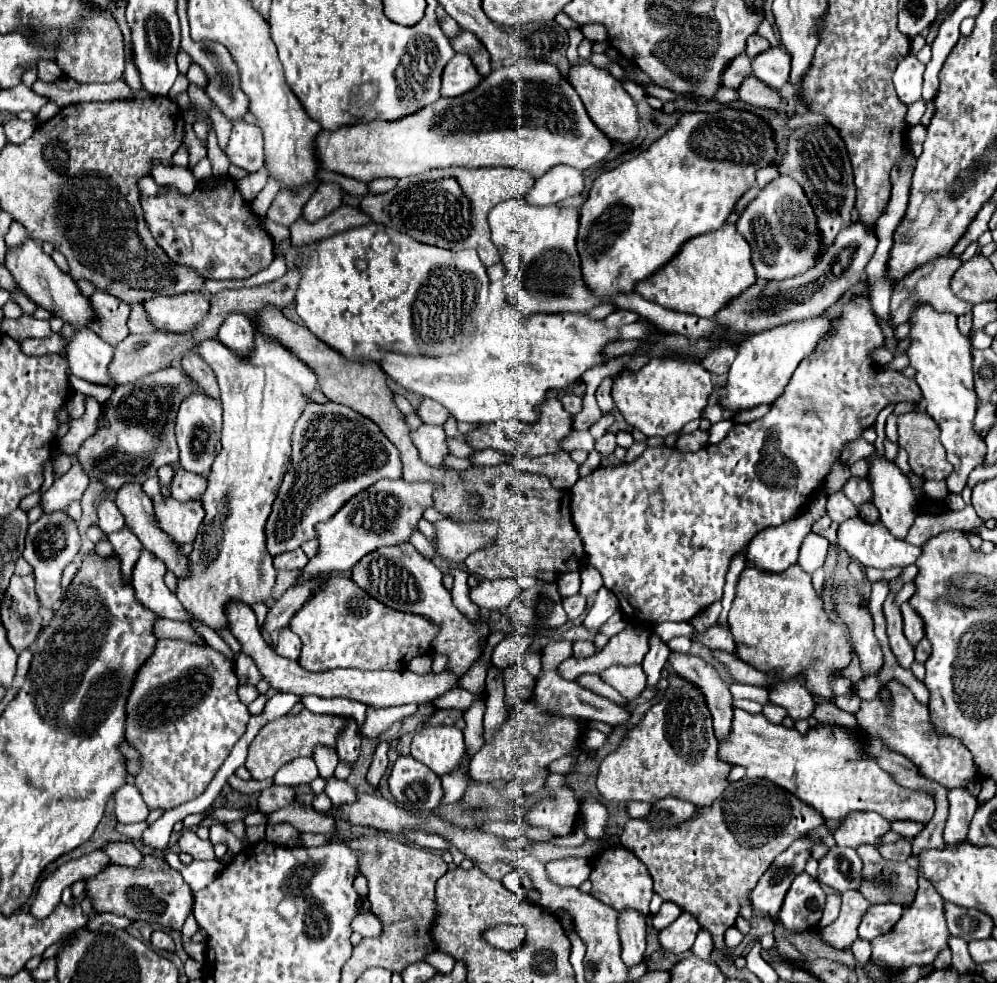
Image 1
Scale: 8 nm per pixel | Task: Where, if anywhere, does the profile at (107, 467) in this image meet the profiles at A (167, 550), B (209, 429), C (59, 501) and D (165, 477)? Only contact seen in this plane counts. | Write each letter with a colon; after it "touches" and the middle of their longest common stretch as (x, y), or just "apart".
A: touches (128, 483)
B: touches (175, 424)
C: touches (84, 469)
D: touches (164, 465)

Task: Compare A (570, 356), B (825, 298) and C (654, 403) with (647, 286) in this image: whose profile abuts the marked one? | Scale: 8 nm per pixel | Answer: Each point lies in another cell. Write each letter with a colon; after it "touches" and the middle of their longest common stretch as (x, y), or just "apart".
A: apart
B: touches (732, 300)
C: apart

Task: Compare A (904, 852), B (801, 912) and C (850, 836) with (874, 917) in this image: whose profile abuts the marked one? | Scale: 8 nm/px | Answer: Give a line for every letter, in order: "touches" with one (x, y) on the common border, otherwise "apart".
A: apart
B: apart
C: apart

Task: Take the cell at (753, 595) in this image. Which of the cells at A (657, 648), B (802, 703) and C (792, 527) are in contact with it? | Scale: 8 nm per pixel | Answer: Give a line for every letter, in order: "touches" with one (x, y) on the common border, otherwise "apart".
A: apart
B: touches (795, 679)
C: touches (769, 571)

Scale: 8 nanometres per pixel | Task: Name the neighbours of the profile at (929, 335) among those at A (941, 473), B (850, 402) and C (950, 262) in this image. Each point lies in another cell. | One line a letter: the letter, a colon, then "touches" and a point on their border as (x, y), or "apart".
A: touches (940, 440)
B: touches (920, 389)
C: touches (933, 308)

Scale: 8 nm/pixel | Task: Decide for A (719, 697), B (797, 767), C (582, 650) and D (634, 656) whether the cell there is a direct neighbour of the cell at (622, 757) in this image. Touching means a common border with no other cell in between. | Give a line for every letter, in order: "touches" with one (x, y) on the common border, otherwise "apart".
A: touches (704, 701)
B: touches (718, 756)
C: apart
D: apart

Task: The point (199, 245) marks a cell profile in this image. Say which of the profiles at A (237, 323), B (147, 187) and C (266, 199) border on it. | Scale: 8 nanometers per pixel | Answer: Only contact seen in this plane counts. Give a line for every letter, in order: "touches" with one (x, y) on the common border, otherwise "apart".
A: apart
B: touches (156, 194)
C: touches (252, 209)

